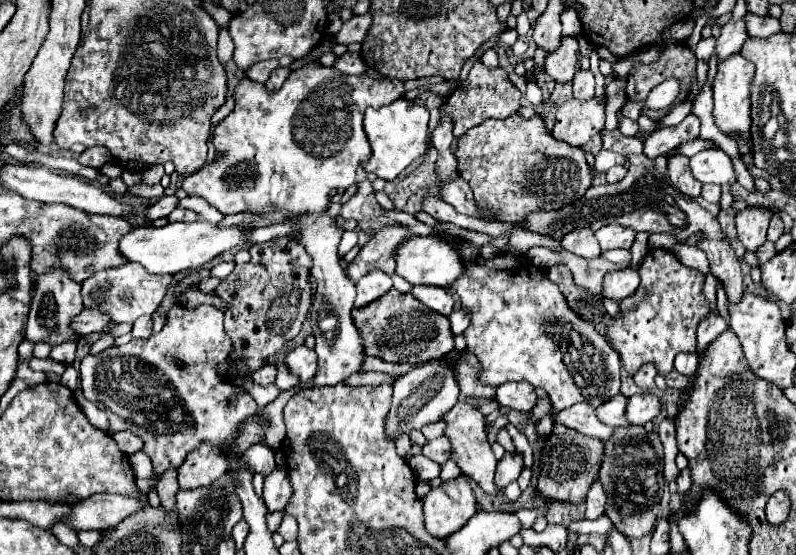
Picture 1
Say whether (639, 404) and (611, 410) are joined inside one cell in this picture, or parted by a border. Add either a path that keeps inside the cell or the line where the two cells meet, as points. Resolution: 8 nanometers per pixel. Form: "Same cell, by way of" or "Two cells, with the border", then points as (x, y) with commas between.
Two cells, with the border (627, 399), (627, 407), (625, 408), (625, 418), (627, 419), (629, 426)

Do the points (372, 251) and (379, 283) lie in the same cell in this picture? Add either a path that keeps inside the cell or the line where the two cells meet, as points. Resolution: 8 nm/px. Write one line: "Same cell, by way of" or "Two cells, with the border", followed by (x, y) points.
Two cells, with the border (355, 284), (375, 268), (381, 269), (384, 273), (391, 276)

